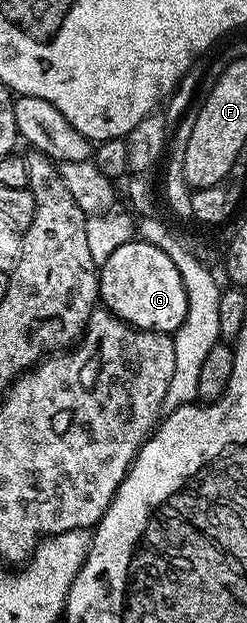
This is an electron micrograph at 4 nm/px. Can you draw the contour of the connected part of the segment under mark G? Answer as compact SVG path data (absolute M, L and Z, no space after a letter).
M141 241L120 245L120 249L100 265L100 299L105 310L140 331L173 333L184 321L188 309L184 281L172 257L156 249L156 245Z

